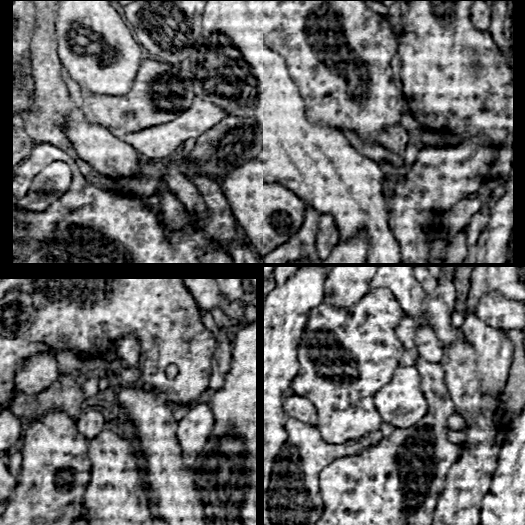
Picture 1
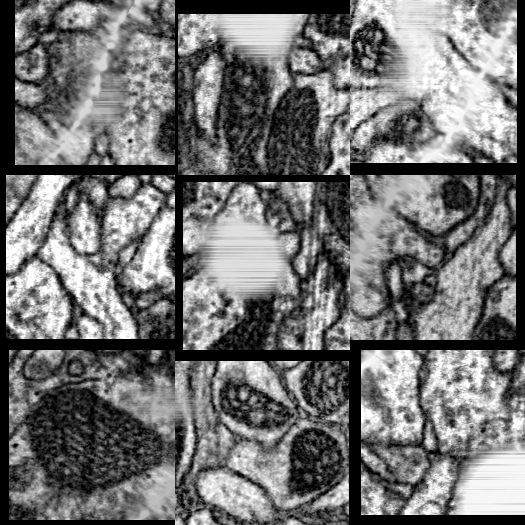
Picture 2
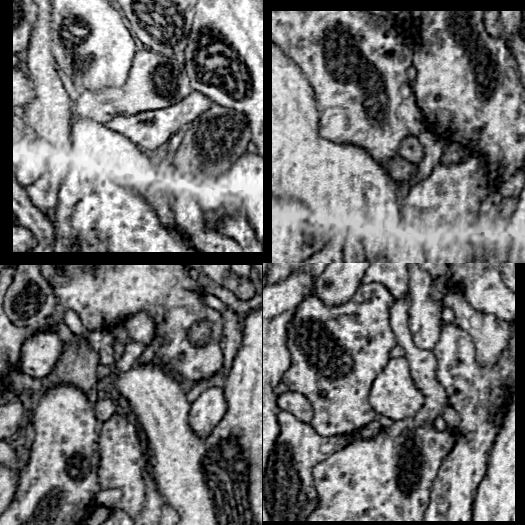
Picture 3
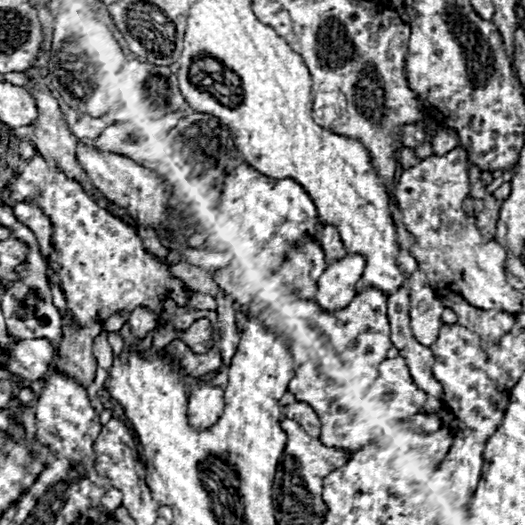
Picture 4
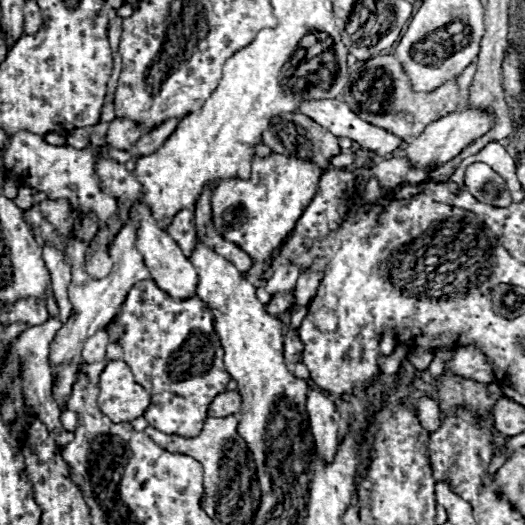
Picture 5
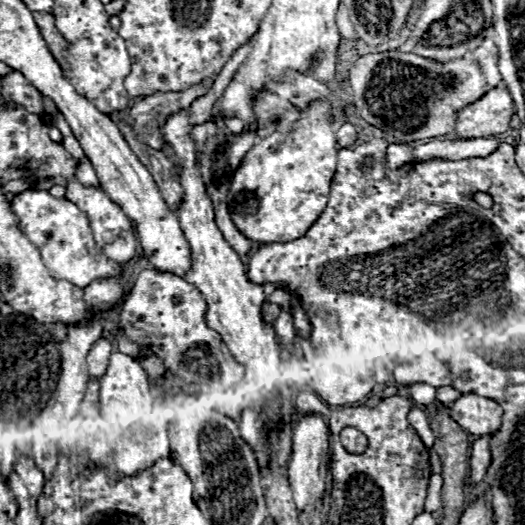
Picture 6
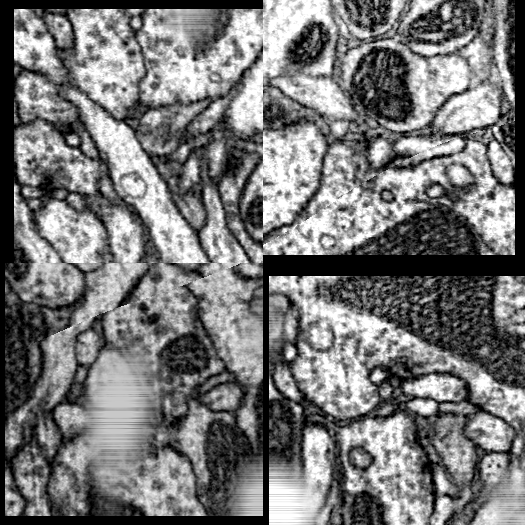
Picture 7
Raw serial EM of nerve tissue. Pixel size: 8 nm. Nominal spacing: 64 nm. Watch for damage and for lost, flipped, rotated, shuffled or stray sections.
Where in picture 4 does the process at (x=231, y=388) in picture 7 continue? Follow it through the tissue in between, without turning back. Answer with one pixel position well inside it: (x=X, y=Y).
(x=302, y=412)

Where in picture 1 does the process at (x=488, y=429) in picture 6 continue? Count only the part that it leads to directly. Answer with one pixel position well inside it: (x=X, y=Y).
(x=0, y=436)

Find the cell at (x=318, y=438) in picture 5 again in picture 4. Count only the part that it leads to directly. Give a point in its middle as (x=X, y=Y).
(x=206, y=406)

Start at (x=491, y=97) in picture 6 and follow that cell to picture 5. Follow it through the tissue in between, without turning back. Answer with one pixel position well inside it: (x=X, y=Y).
(x=442, y=139)

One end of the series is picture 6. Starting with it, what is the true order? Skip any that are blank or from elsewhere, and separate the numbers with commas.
6, 7, 2, 5, 1, 3, 4

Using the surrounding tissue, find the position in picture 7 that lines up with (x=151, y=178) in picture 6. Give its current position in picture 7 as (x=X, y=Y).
(x=166, y=183)

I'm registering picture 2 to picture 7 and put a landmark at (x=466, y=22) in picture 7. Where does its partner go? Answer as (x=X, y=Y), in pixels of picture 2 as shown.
(x=228, y=401)

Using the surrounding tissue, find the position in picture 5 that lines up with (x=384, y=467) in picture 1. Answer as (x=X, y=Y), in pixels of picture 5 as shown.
(x=141, y=463)

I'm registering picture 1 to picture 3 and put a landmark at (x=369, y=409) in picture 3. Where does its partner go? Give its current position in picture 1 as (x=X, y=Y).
(x=374, y=417)

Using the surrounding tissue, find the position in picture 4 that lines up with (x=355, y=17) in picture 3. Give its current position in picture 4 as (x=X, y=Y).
(x=348, y=2)

